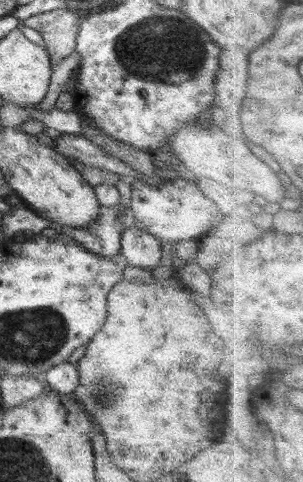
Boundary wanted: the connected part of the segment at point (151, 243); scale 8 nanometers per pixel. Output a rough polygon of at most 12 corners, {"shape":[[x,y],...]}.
{"shape":[[136,226],[121,232],[127,266],[150,271],[165,254],[158,238]]}

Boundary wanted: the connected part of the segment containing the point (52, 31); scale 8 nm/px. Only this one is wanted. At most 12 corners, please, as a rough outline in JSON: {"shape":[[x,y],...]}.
{"shape":[[65,8],[20,21],[41,34],[53,65],[75,51],[79,18]]}

